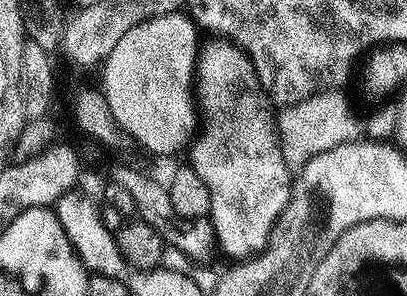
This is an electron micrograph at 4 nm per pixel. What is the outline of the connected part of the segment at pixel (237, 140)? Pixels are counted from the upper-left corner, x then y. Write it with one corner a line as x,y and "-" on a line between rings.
207,40
202,42
199,61
195,65
194,90
201,128
189,145
189,150
191,149
189,165
197,171
197,175
201,175
201,179
209,187
211,204
209,220
211,226
215,228
218,248
235,257
231,259
246,259
258,253
267,244
267,237
275,225
276,218
291,198
293,169
287,165
285,155
282,154
276,125
276,110
267,94
263,92
249,55
234,41

